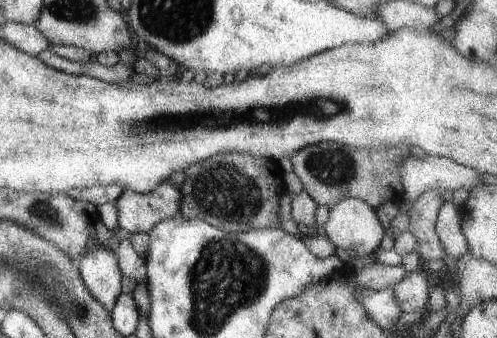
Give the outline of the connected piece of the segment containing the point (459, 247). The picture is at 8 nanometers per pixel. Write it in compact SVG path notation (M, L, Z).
M444 201L435 222L438 240L447 254L447 262L468 251L468 245L460 226L462 211L452 202Z

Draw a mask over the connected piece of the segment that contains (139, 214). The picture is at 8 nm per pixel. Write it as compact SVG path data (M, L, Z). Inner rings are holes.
M171 181L146 194L124 189L116 201L119 228L128 234L147 233L161 220L178 214L181 198L180 189Z

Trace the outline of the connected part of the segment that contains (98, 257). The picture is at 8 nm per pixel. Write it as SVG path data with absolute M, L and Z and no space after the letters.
M93 239L89 248L79 261L79 272L90 294L108 311L112 310L116 299L122 293L121 280L123 274L118 268L118 259L115 251L104 247L100 242Z

